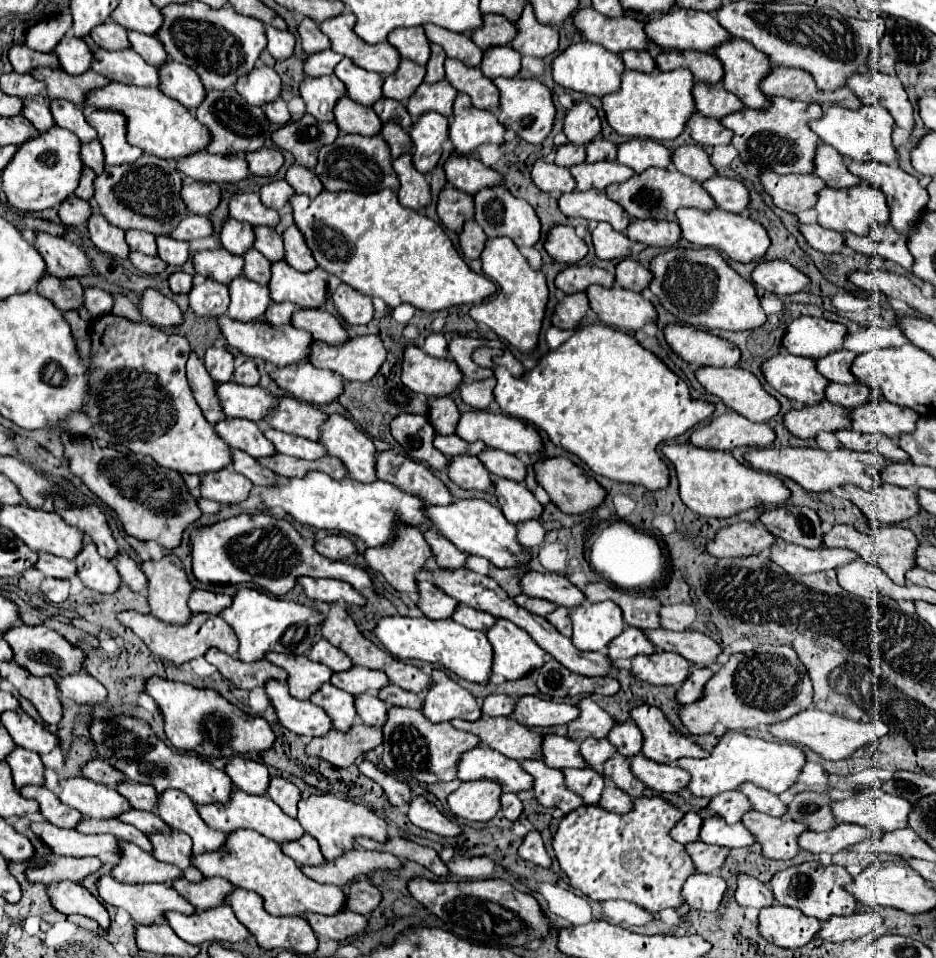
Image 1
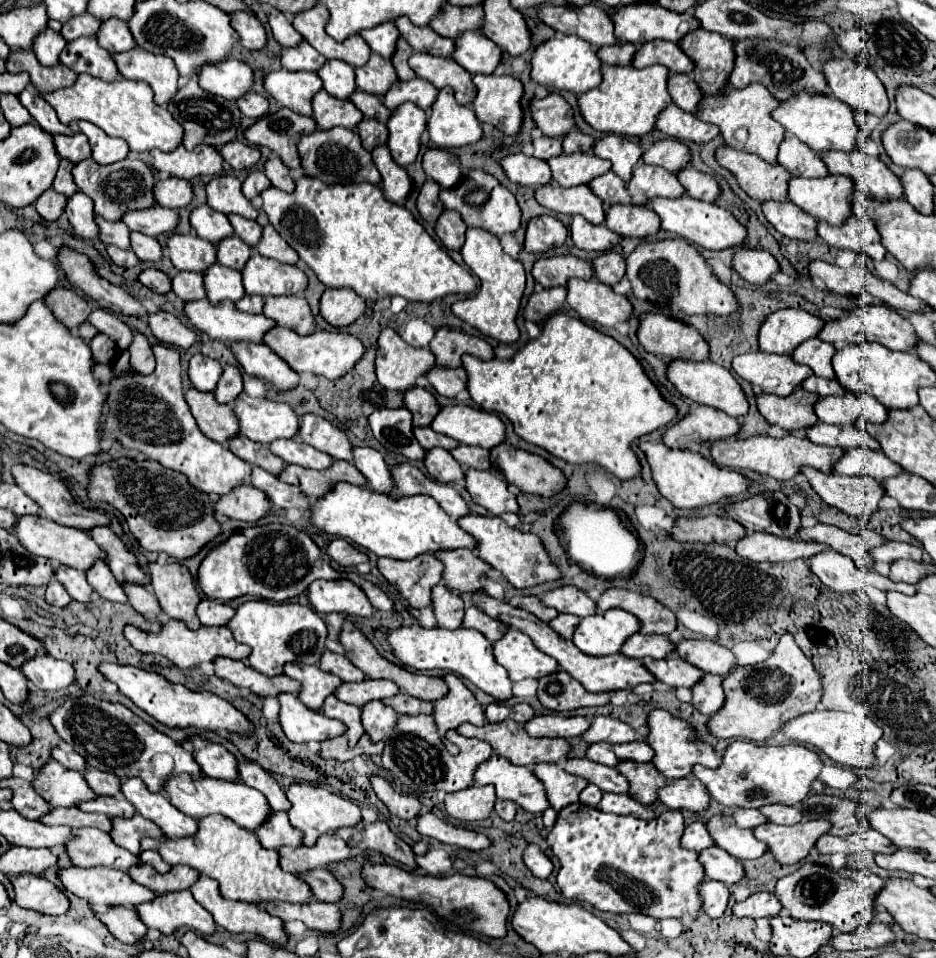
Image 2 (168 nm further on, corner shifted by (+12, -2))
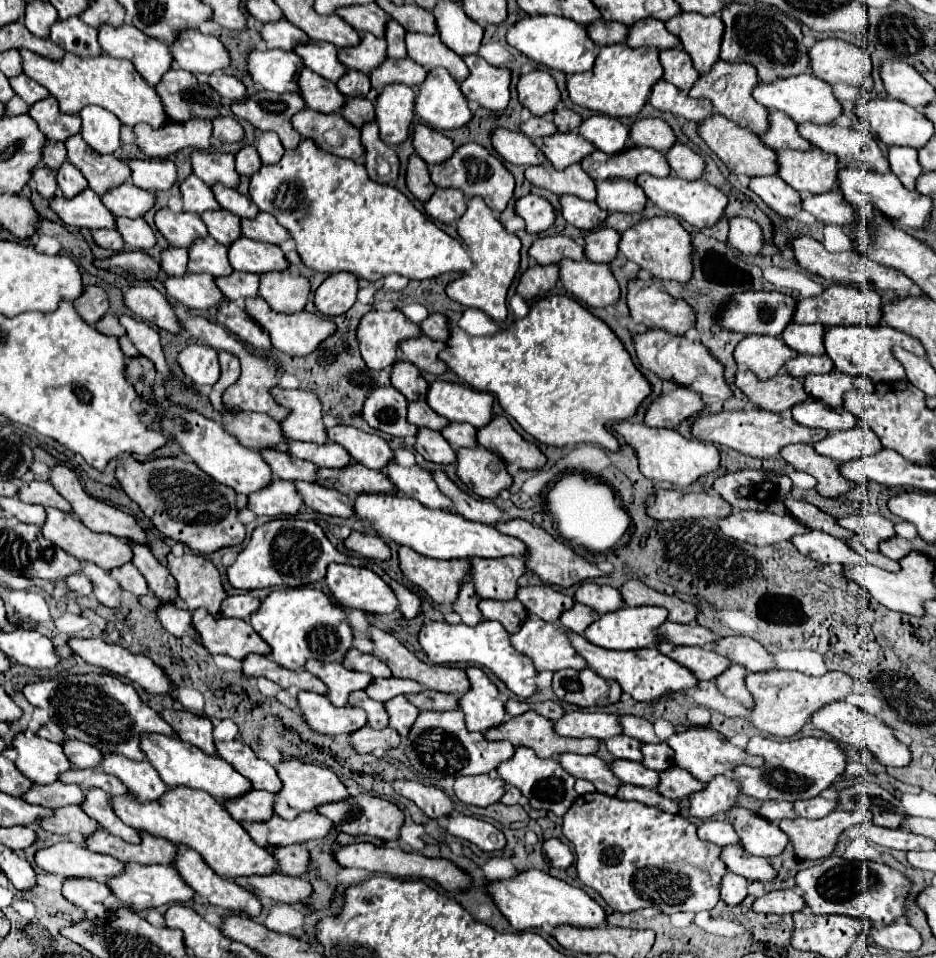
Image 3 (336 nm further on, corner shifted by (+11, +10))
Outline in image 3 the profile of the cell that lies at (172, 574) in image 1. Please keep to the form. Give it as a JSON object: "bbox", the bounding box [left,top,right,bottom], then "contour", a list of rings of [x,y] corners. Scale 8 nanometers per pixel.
{"bbox":[169,554,229,618],"contour":[[[169,554],[169,572],[177,580],[179,598],[187,610],[207,608],[213,616],[221,618],[221,602],[229,596],[223,580],[213,562],[201,554],[185,554],[181,558]]]}

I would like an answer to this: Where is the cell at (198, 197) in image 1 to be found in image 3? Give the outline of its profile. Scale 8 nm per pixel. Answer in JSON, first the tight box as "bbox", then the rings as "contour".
{"bbox":[127,160,177,190],"contour":[[[127,160],[131,182],[143,190],[169,190],[177,180],[177,168],[171,160]]]}

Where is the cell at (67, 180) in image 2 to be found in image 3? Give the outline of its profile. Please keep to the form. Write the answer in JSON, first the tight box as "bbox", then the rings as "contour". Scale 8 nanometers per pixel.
{"bbox":[41,140,67,170],"contour":[[[47,140],[43,150],[41,150],[41,162],[51,168],[51,170],[59,170],[59,166],[67,160],[65,154],[65,144],[63,142],[55,142],[55,140]]]}

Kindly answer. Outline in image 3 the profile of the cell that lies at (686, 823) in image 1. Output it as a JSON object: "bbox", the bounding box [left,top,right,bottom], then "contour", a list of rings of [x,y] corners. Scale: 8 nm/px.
{"bbox":[697,818,739,846],"contour":[[[709,818],[709,822],[703,822],[697,832],[703,840],[709,840],[717,846],[739,844],[739,836],[733,830],[733,826],[727,820],[721,820],[721,818]]]}

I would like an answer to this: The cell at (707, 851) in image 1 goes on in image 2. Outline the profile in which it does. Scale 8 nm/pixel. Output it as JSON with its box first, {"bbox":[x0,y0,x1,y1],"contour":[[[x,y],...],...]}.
{"bbox":[698,846,744,884],"contour":[[[710,846],[708,850],[698,852],[698,860],[704,868],[704,874],[710,880],[720,880],[724,884],[734,884],[744,876],[740,860],[732,858],[726,850]]]}

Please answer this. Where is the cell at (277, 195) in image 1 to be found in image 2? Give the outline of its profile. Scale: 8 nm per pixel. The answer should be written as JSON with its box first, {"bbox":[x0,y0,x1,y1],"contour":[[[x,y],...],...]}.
{"bbox":[242,170,272,200],"contour":[[[254,170],[254,172],[250,172],[250,174],[246,176],[246,180],[242,182],[242,192],[244,192],[244,196],[246,196],[248,200],[254,200],[256,196],[260,196],[260,192],[268,190],[270,186],[272,186],[272,182],[270,182],[262,172]]]}

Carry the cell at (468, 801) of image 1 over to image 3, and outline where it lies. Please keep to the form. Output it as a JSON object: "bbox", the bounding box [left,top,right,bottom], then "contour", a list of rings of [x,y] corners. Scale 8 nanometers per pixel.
{"bbox":[455,774,505,806],"contour":[[[497,774],[459,776],[455,780],[455,794],[461,802],[473,806],[489,806],[505,794],[505,782]]]}

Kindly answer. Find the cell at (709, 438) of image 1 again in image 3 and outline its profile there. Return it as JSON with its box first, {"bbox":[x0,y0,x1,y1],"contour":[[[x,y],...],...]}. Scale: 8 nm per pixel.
{"bbox":[645,386,705,428],"contour":[[[677,386],[671,392],[663,392],[647,408],[645,424],[655,428],[677,428],[677,424],[693,414],[697,414],[705,404],[699,400],[699,394]]]}

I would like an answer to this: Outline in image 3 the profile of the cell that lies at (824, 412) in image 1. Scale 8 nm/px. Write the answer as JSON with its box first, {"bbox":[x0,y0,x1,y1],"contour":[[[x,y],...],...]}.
{"bbox":[735,368,809,412],"contour":[[[739,368],[735,374],[735,386],[753,404],[769,412],[783,412],[809,398],[803,382],[785,372],[779,372],[769,380],[759,380],[749,368]]]}

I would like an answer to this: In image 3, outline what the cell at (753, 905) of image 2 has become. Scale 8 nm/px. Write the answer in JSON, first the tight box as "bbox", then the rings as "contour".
{"bbox":[753,890,805,914],"contour":[[[779,890],[779,892],[769,892],[761,898],[755,900],[753,910],[763,912],[763,914],[795,914],[805,908],[805,900],[795,892],[795,890]]]}

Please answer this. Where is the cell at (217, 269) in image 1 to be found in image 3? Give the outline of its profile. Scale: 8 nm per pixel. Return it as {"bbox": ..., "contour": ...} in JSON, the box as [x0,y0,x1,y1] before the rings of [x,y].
{"bbox":[155,208,207,248],"contour":[[[161,208],[155,212],[155,226],[171,246],[189,248],[195,238],[207,236],[201,216],[193,212],[171,212],[169,208]]]}

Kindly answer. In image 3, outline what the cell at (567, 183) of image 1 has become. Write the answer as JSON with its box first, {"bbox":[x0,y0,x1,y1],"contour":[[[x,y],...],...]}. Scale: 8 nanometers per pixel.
{"bbox":[491,128,547,166],"contour":[[[497,128],[491,132],[491,144],[503,160],[517,164],[517,166],[535,166],[543,164],[547,158],[545,154],[521,132],[511,132],[507,128]]]}

